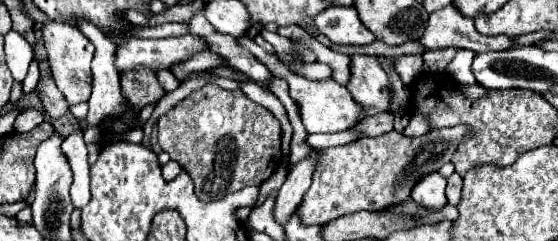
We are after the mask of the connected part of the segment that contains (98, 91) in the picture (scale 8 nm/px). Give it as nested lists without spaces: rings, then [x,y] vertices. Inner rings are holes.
[[[78,19],[76,27],[96,45],[96,55],[92,59],[92,95],[88,99],[88,125],[98,125],[104,117],[126,115],[128,105],[120,91],[120,77],[114,67],[116,45],[86,19]]]

